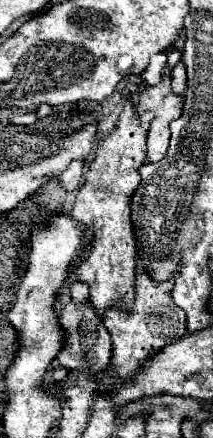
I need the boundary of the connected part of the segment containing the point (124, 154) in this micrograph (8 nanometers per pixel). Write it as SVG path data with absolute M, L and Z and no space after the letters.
M132 102L120 112L116 128L104 136L94 152L94 160L86 174L86 184L80 188L72 218L94 228L94 238L88 244L84 260L74 270L76 278L90 286L90 300L98 314L106 308L132 304L132 276L136 274L136 240L130 220L130 198L140 184L140 168L146 164L146 134L152 122L152 112L138 114Z

